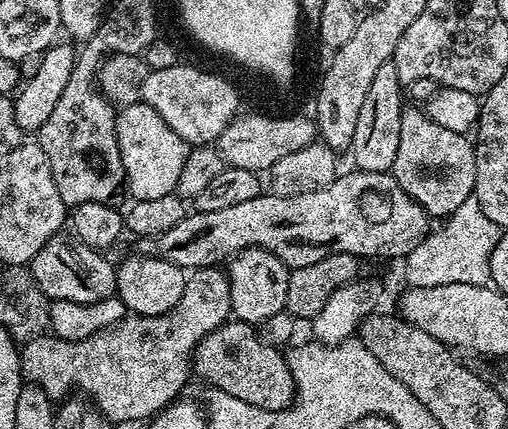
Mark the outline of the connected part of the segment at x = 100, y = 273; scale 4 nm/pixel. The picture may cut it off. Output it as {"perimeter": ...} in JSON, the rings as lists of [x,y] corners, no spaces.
{"perimeter":[[[56,235],[29,258],[29,270],[47,299],[92,305],[106,297],[116,296],[116,266],[110,265],[103,257],[106,256],[100,250],[80,247],[74,240],[66,241],[63,235]]]}

